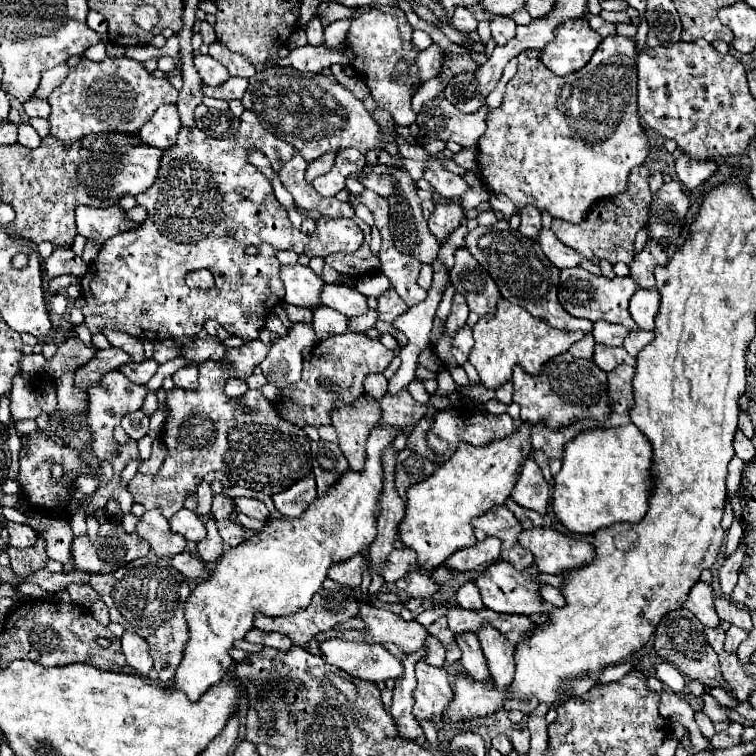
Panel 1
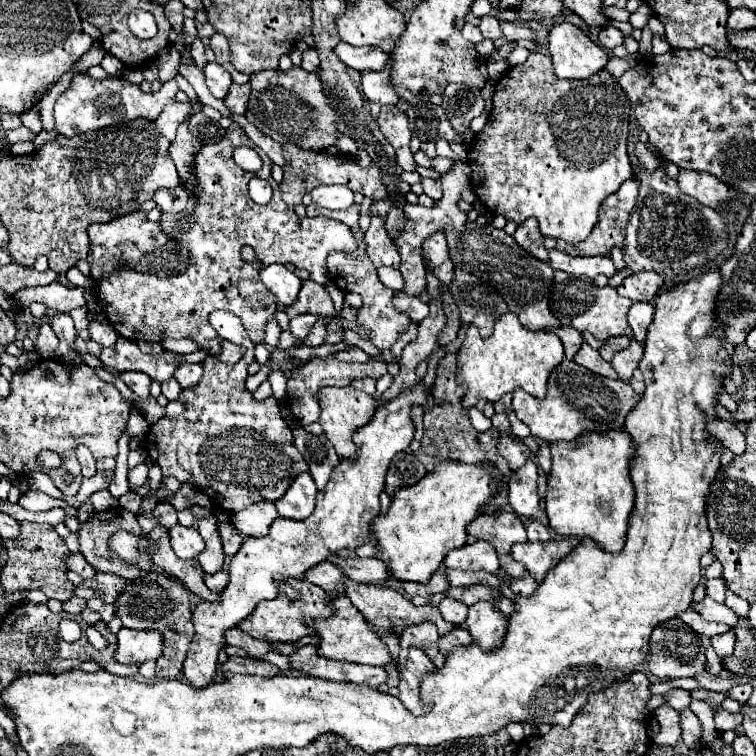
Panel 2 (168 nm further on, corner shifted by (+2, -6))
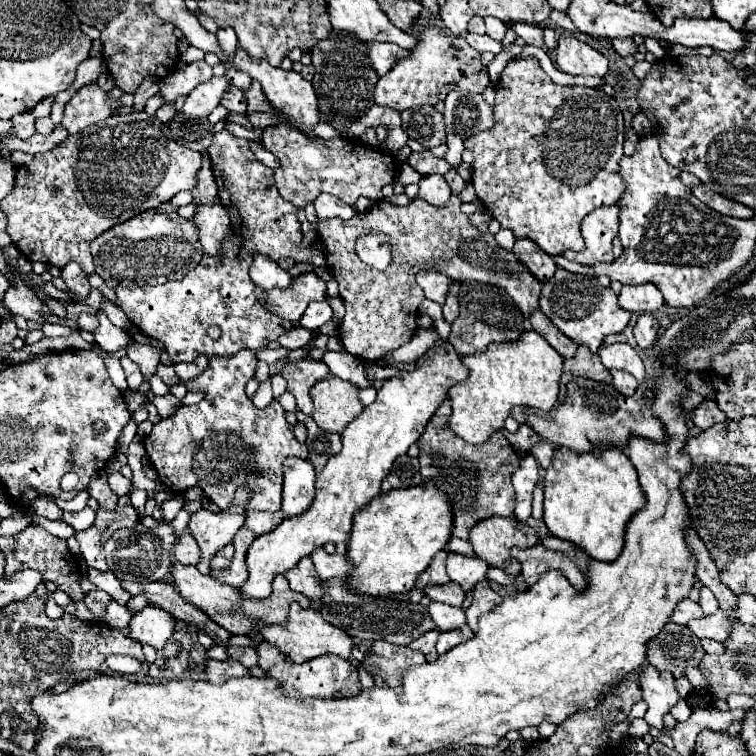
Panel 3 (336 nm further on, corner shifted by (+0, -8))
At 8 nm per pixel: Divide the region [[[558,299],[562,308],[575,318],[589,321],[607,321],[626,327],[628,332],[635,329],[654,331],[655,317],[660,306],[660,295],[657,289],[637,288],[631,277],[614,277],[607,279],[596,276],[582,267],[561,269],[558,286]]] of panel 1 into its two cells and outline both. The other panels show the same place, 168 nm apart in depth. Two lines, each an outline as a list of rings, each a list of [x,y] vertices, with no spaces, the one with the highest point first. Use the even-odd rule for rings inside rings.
[[[582,267],[561,269],[558,286],[558,299],[562,308],[575,318],[584,318],[589,321],[607,321],[626,327],[628,332],[638,329],[634,319],[628,311],[629,301],[637,290],[637,284],[631,277],[614,277],[607,279],[596,276]]]
[[[637,288],[629,301],[628,311],[635,325],[644,331],[654,331],[655,317],[660,306],[660,295],[657,289]]]

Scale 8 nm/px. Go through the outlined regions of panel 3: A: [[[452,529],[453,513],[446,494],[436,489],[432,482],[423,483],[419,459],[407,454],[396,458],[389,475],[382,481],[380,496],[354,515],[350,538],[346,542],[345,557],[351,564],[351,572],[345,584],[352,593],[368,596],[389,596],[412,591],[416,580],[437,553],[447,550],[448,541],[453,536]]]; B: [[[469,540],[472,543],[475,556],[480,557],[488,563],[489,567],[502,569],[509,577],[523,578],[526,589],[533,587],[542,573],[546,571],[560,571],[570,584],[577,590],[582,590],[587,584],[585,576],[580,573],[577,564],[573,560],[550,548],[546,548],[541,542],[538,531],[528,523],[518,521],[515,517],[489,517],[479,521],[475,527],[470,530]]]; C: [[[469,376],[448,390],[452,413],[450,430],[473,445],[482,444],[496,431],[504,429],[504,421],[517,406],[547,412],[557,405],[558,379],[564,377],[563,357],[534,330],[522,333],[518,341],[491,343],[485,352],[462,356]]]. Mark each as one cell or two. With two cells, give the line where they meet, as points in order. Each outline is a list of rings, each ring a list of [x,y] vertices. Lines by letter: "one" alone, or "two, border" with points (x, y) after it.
A: two, border (423, 484), (405, 488), (393, 488), (381, 492)
B: two, border (541, 542), (525, 548), (514, 546), (510, 550), (510, 554), (520, 565), (521, 575)
C: one

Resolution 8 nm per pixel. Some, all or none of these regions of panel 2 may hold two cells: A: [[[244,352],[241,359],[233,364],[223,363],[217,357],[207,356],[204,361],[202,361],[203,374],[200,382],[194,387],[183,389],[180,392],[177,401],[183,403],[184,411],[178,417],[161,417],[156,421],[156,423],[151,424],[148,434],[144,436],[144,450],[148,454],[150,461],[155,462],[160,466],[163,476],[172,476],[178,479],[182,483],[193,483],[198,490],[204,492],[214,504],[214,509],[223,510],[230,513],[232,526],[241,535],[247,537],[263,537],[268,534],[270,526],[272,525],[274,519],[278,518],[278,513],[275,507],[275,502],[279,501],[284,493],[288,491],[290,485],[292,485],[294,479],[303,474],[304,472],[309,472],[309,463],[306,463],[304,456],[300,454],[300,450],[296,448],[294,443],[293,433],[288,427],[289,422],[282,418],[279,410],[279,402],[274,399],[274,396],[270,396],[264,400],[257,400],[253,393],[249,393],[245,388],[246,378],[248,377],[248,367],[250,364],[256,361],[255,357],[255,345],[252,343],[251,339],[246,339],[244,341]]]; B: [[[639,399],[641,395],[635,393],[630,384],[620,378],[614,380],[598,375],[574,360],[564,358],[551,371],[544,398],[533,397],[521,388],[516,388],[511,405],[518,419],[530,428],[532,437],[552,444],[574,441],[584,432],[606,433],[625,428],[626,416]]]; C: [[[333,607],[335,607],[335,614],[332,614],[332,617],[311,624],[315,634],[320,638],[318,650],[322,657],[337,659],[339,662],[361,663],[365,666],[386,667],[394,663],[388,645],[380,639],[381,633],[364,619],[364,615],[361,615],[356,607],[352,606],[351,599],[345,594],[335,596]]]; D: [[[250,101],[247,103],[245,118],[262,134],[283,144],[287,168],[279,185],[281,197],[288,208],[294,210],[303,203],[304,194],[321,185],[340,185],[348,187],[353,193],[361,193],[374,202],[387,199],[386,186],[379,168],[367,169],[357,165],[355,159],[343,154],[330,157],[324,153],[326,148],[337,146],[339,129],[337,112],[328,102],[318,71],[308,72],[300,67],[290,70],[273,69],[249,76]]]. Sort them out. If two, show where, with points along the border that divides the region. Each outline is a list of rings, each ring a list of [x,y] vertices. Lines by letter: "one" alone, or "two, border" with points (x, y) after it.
A: two, border (274, 502), (259, 501), (230, 513)
B: one
C: one
D: two, border (283, 144), (293, 142), (304, 150), (323, 151)

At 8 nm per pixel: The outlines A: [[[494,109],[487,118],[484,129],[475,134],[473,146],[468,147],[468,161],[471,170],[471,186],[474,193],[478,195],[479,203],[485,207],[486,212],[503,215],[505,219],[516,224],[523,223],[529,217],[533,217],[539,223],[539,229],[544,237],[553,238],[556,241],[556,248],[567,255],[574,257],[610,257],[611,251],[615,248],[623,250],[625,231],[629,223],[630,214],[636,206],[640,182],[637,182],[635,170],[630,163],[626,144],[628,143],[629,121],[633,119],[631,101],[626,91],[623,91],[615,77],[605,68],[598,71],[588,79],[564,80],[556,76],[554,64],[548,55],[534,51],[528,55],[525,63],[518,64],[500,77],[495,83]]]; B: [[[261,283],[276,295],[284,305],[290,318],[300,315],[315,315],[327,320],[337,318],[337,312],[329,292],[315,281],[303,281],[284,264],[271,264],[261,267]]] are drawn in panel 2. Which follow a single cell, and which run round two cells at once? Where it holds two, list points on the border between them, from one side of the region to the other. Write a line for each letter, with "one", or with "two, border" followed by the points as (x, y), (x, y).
A: two, border (634, 176), (602, 202), (595, 224), (581, 241), (570, 243), (558, 237), (555, 239)
B: two, border (303, 281), (295, 301), (285, 307)

